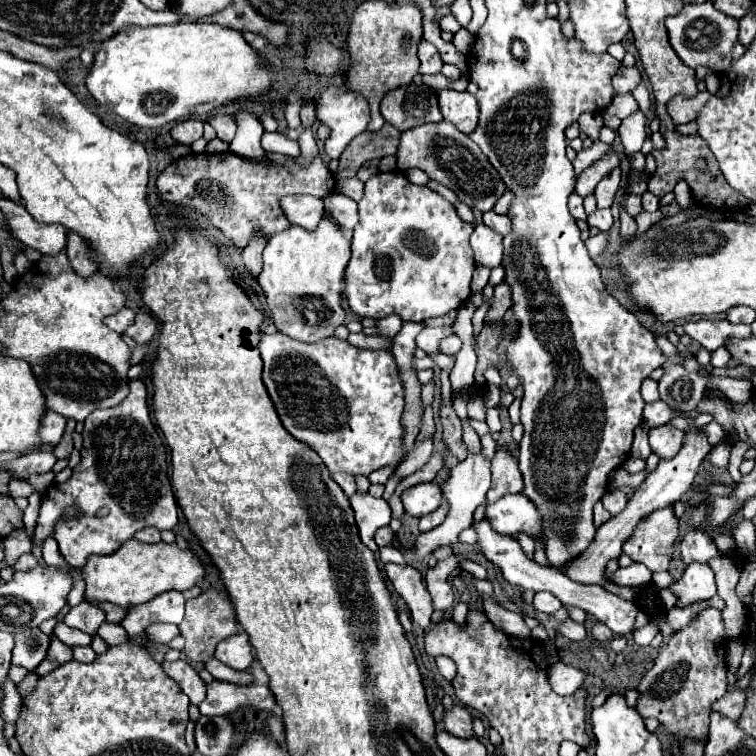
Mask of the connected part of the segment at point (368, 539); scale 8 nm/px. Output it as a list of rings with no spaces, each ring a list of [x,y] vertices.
[[[355,493],[349,497],[351,509],[355,511],[355,521],[357,521],[357,529],[361,535],[361,541],[371,549],[371,551],[379,551],[375,545],[375,531],[383,525],[389,525],[391,521],[391,509],[389,503],[385,499],[377,499],[369,493]]]

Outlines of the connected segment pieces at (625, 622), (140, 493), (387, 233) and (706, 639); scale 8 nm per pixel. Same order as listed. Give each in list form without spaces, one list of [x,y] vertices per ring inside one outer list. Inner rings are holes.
[[[487,519],[479,521],[473,525],[477,529],[477,535],[479,535],[479,547],[481,547],[481,553],[487,561],[495,563],[501,567],[503,571],[503,577],[511,583],[511,585],[519,585],[521,589],[533,589],[535,593],[537,591],[549,591],[553,593],[563,605],[575,605],[579,609],[583,609],[585,613],[591,613],[597,621],[605,623],[615,635],[629,635],[633,631],[633,623],[635,623],[635,615],[637,615],[637,605],[631,603],[631,601],[625,601],[613,593],[609,593],[605,587],[601,585],[581,585],[581,583],[575,583],[571,581],[567,575],[563,575],[559,569],[553,569],[553,567],[543,567],[543,565],[537,565],[533,559],[529,559],[517,539],[509,537],[509,535],[499,535],[497,531],[493,531],[493,527],[489,525]]]
[[[131,381],[131,393],[125,397],[123,403],[105,411],[93,411],[89,419],[85,419],[83,429],[83,449],[81,449],[81,463],[73,469],[73,475],[65,483],[49,485],[41,499],[41,509],[37,517],[37,527],[33,535],[35,545],[43,545],[47,537],[53,537],[59,545],[61,555],[67,559],[69,565],[75,569],[83,569],[89,555],[109,555],[117,551],[127,539],[131,539],[139,529],[153,525],[163,529],[173,529],[177,525],[177,501],[171,491],[171,483],[167,477],[167,457],[161,437],[157,435],[149,407],[145,407],[145,383]],[[69,505],[77,505],[81,509],[81,517],[77,521],[63,521],[63,511]]]
[[[377,173],[365,183],[365,195],[359,201],[359,223],[353,229],[351,261],[345,271],[345,297],[359,317],[381,319],[397,313],[403,321],[425,321],[459,309],[471,295],[469,283],[475,271],[469,237],[475,225],[459,219],[455,207],[425,185],[413,185],[405,173]]]
[[[705,609],[697,615],[695,623],[679,629],[667,645],[661,647],[653,669],[639,683],[639,703],[637,711],[643,717],[655,717],[667,733],[671,733],[679,743],[685,741],[707,741],[709,735],[709,713],[711,705],[721,699],[727,691],[727,665],[725,665],[725,625],[719,609]]]

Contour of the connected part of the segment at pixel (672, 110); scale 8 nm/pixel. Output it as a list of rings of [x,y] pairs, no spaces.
[[[703,91],[703,93],[699,93],[699,95],[693,97],[693,99],[685,99],[683,95],[677,95],[668,102],[667,112],[671,115],[671,119],[673,119],[675,125],[689,123],[689,121],[697,119],[701,107],[703,107],[709,99],[711,99],[711,93],[709,93],[709,91]]]

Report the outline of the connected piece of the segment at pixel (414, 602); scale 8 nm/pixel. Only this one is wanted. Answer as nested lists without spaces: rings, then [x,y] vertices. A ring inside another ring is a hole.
[[[393,563],[385,565],[385,571],[387,571],[387,577],[391,579],[393,587],[397,589],[397,593],[407,601],[409,609],[413,611],[413,623],[425,629],[427,615],[431,617],[433,605],[431,605],[431,595],[421,581],[421,573],[411,565],[401,567],[401,565],[393,565]]]

